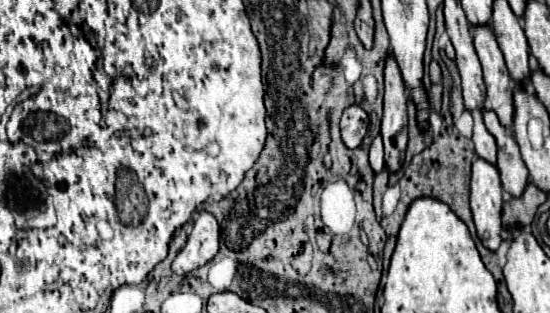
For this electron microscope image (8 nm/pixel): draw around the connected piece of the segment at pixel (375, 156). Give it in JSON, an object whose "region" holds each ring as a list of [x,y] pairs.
{"region":[[[376,135],[370,147],[370,165],[374,169],[374,173],[380,173],[386,165],[384,165],[384,147],[382,147],[382,137]]]}

